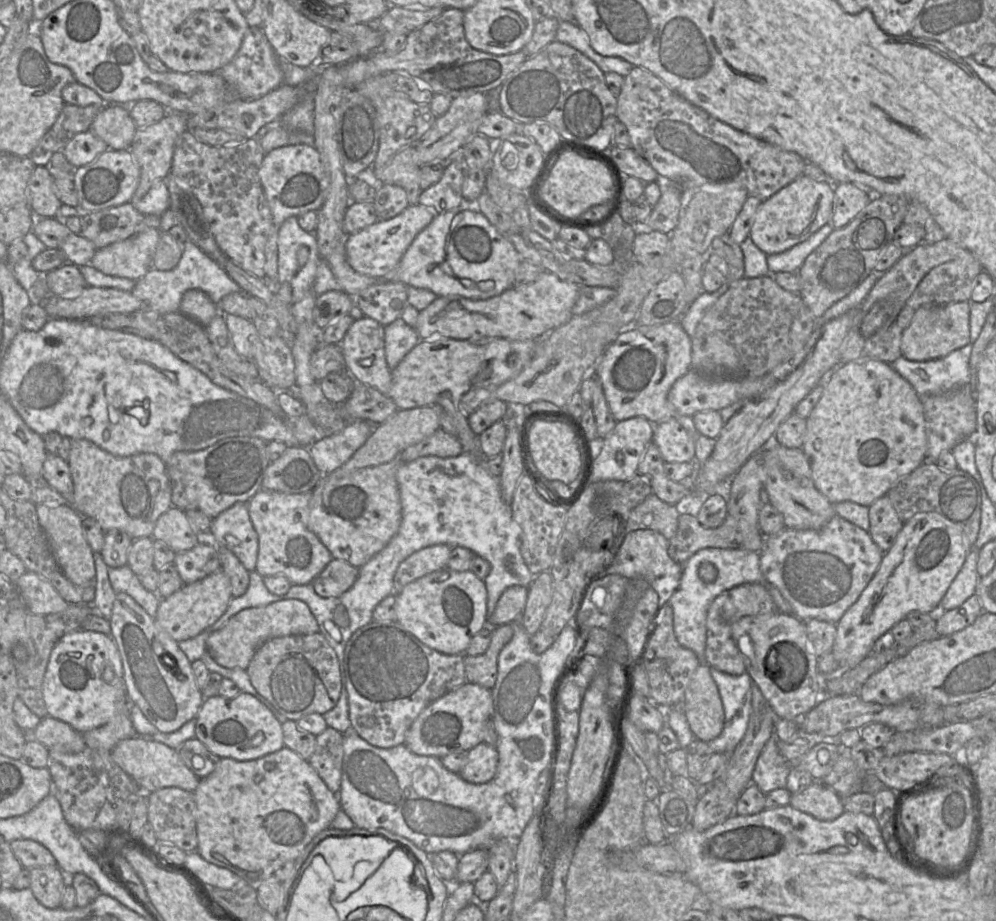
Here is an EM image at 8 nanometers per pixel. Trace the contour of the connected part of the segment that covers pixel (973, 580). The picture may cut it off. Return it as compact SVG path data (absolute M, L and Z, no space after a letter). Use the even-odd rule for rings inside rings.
M973 548L968 552L960 571L939 602L938 611L957 608L975 594L978 582L977 560L978 551Z

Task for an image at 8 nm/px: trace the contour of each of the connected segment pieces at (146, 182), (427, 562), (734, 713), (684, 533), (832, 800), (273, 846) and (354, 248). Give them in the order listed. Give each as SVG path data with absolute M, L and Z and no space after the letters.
M167 111L167 114L158 122L137 128L129 150L140 168L140 180L131 200L141 199L155 181L167 177L172 167L176 140L185 131L188 131L186 116L172 111Z
M436 544L422 548L404 561L395 573L393 593L399 594L410 582L447 566L452 547Z
M710 667L710 673L722 699L725 720L721 734L706 743L713 753L732 755L746 733L753 712L753 680L747 672L734 676Z
M679 514L678 528L669 539L669 556L682 566L703 548L736 549L741 547L741 533L736 519L727 515L722 525L707 528L689 514Z
M822 782L791 795L790 806L821 821L832 821L845 811L843 799Z
M286 746L254 760L221 758L214 771L200 779L193 793L197 852L206 861L231 870L254 885L272 876L284 862L295 860L320 831L331 827L341 809L338 794L327 787L308 760Z
M420 203L409 205L402 213L389 220L377 220L367 228L347 235L345 250L348 263L357 273L375 279L383 278L398 266L415 237L433 221L435 215L435 212Z

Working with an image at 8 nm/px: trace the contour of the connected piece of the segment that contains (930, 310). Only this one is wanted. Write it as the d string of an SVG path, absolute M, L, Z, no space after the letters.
M961 301L944 305L922 305L903 330L900 349L903 357L913 361L942 358L969 342L970 302Z

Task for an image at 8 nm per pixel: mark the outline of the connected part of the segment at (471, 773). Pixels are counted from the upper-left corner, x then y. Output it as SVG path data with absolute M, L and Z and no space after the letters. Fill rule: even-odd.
M482 742L468 751L466 764L459 775L470 783L487 783L494 778L498 762L499 753L496 746Z

